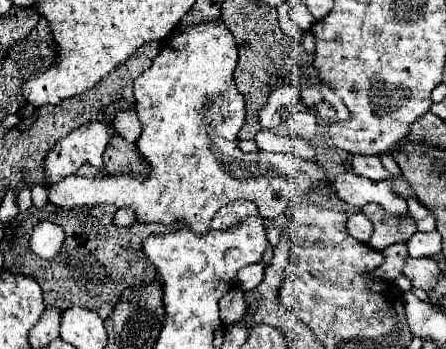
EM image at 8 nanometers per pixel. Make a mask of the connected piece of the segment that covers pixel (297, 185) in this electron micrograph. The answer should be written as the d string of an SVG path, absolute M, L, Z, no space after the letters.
M222 19L202 23L202 25L188 25L166 39L162 45L160 55L154 59L152 67L144 71L134 81L134 95L136 95L136 111L142 121L142 135L136 143L140 159L150 169L146 179L138 179L130 173L112 175L104 179L88 179L70 175L60 183L50 187L50 203L72 209L82 205L114 205L114 207L132 207L136 211L136 221L140 223L174 223L186 221L194 233L208 233L210 221L214 213L220 209L220 203L234 201L234 199L250 199L256 203L260 215L264 219L278 219L284 209L300 199L312 199L316 203L330 203L342 205L334 197L334 187L326 183L322 165L314 161L298 159L290 153L242 153L238 149L238 131L244 125L244 99L238 93L232 71L236 69L236 43L230 29L222 23Z

